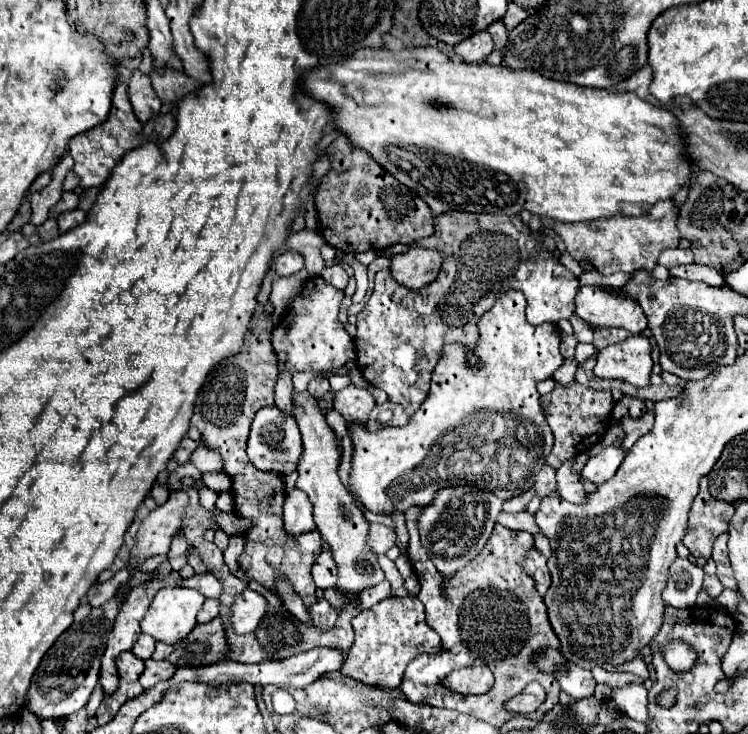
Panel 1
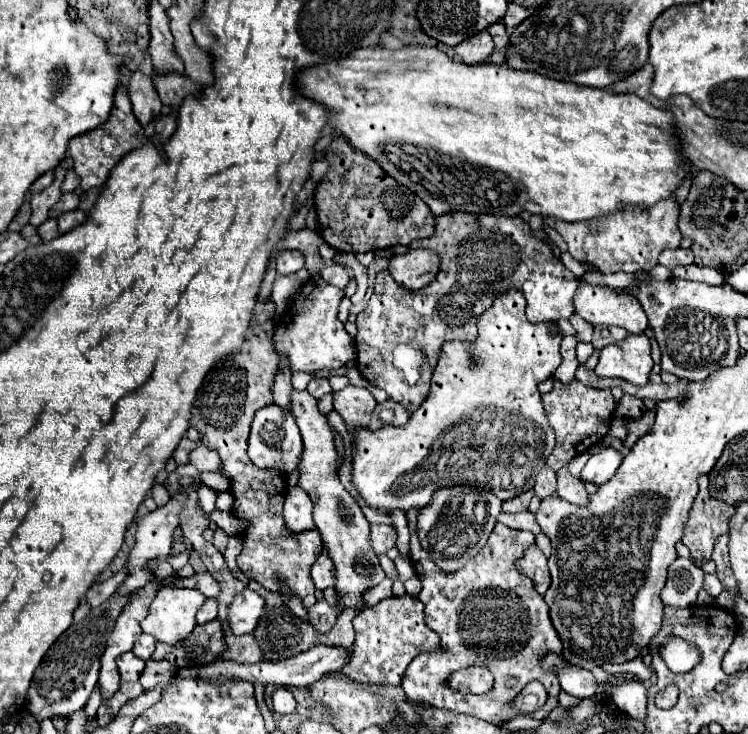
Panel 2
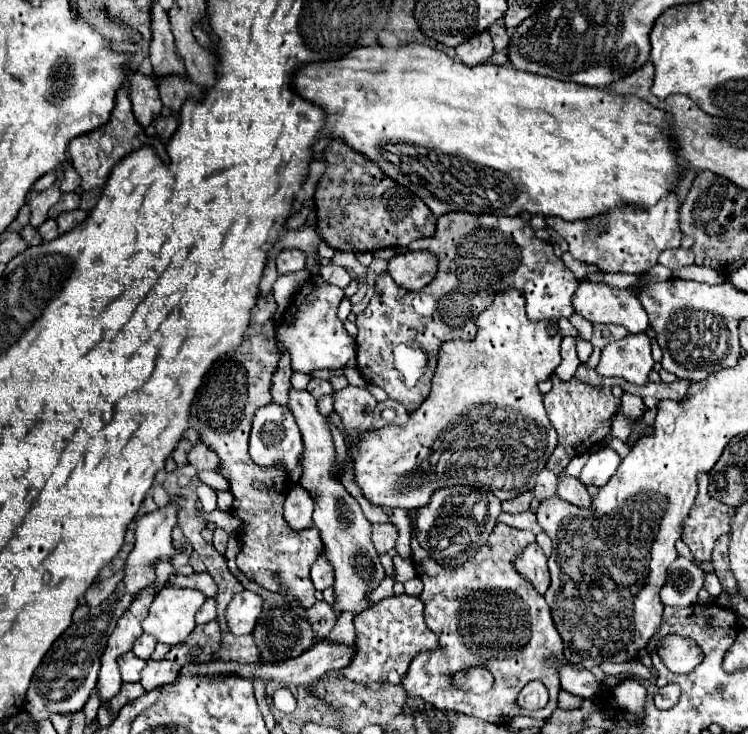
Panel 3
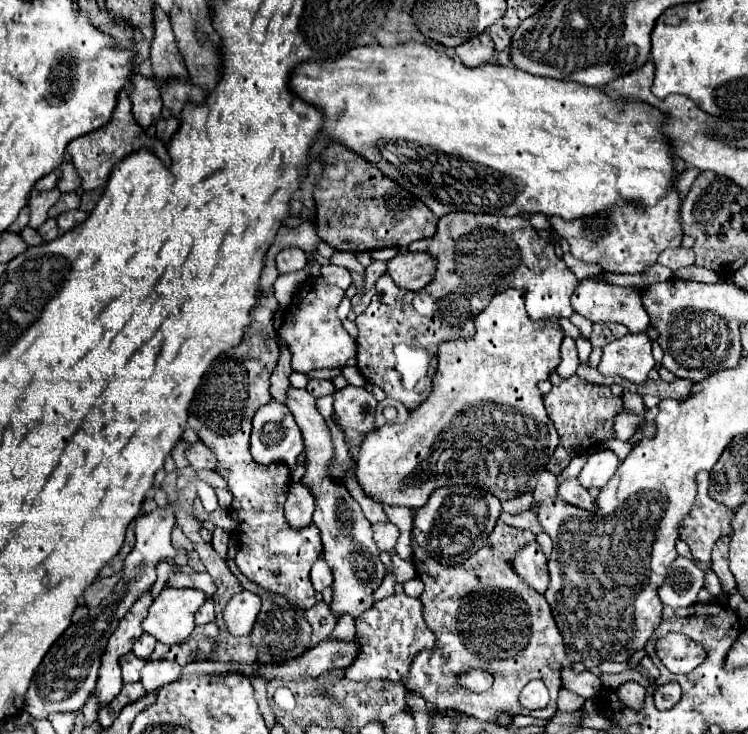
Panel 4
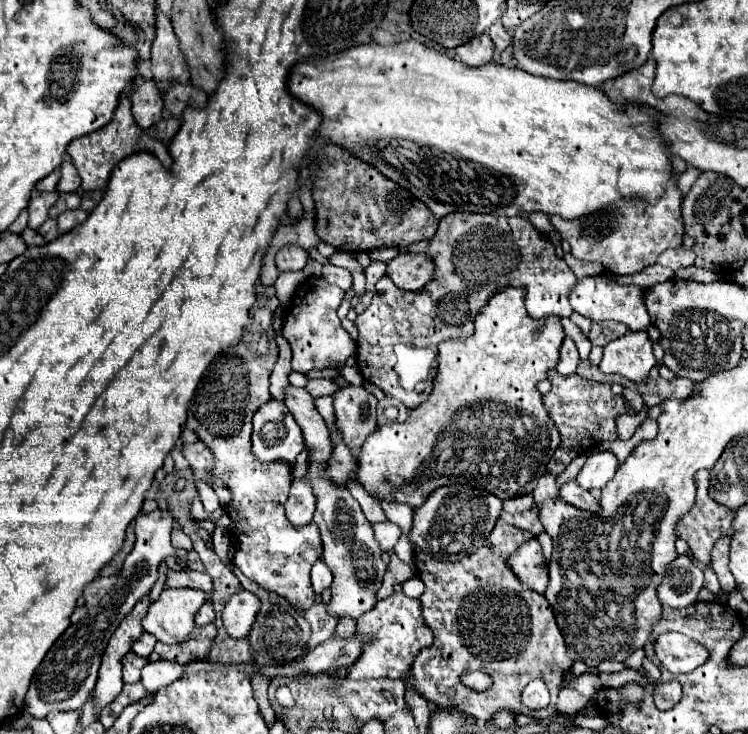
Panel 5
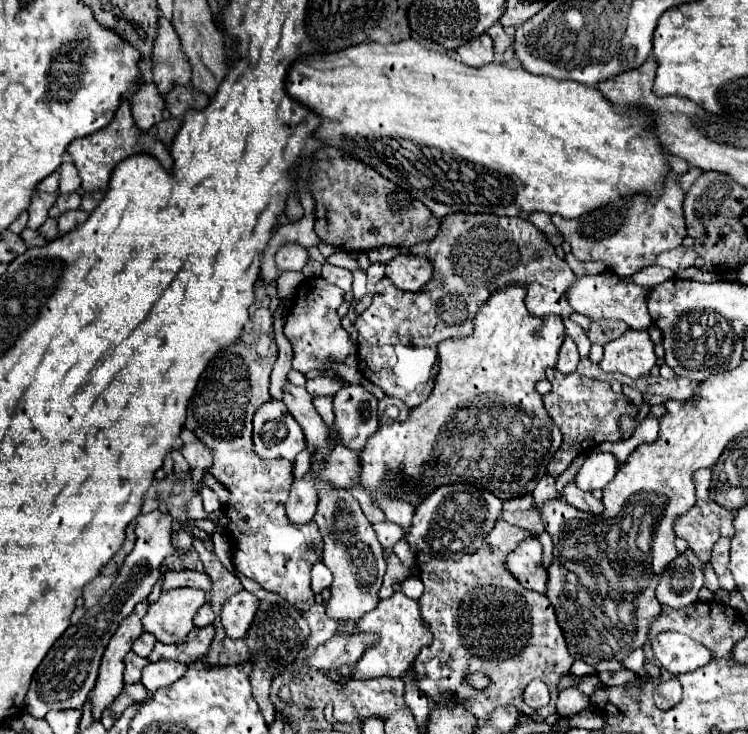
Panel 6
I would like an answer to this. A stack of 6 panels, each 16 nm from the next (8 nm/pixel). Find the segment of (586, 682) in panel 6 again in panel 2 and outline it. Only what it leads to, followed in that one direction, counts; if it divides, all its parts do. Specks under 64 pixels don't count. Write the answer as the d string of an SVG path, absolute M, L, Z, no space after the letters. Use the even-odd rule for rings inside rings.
M548 654L544 658L544 668L554 668L560 678L560 686L564 692L576 696L576 698L590 698L596 692L596 678L590 670L584 668L566 668L564 660L560 660L556 654Z

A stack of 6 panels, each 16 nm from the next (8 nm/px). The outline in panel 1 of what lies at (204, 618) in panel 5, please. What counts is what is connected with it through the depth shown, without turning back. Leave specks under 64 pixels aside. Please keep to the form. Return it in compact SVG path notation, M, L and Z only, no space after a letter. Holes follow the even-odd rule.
M208 598L208 600L202 604L196 620L198 620L198 624L204 624L204 622L214 620L216 616L218 616L218 600L216 600L216 598Z

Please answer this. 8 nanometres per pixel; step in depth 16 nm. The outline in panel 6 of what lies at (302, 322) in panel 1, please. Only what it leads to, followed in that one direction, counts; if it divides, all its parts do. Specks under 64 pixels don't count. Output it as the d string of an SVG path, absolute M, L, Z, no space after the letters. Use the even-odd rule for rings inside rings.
M306 278L300 284L300 288L296 292L296 302L294 302L294 306L286 318L286 326L284 326L284 332L294 346L294 360L292 360L294 370L306 374L308 370L322 368L326 364L326 360L344 362L346 356L350 356L354 352L350 336L344 330L344 326L336 314L342 300L344 300L344 290L328 284L322 278Z

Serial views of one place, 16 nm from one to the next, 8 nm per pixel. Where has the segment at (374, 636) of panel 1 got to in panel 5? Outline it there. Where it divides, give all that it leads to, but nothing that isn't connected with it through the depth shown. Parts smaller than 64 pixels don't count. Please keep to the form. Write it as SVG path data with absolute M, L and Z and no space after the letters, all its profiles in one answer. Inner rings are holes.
M394 592L390 598L380 600L372 612L366 612L356 622L360 634L374 636L374 640L364 648L360 660L350 668L350 680L370 680L370 678L404 678L410 670L412 660L422 648L434 642L430 628L420 616L420 602L408 598L402 592Z

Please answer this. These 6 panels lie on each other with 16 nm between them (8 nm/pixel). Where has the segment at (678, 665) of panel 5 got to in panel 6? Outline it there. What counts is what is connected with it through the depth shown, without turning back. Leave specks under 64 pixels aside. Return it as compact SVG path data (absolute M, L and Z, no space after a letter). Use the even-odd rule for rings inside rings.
M660 632L652 640L654 658L672 674L682 674L710 664L712 652L680 632Z

